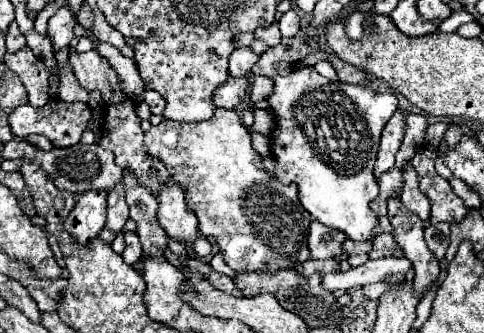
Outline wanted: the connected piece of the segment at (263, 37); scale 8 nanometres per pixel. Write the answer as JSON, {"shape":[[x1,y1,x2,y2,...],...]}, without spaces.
{"shape":[[277,22,271,24,269,28,257,28,257,30,253,32,253,36,257,40,265,42,269,47,276,46,282,40,279,28,277,28]]}

